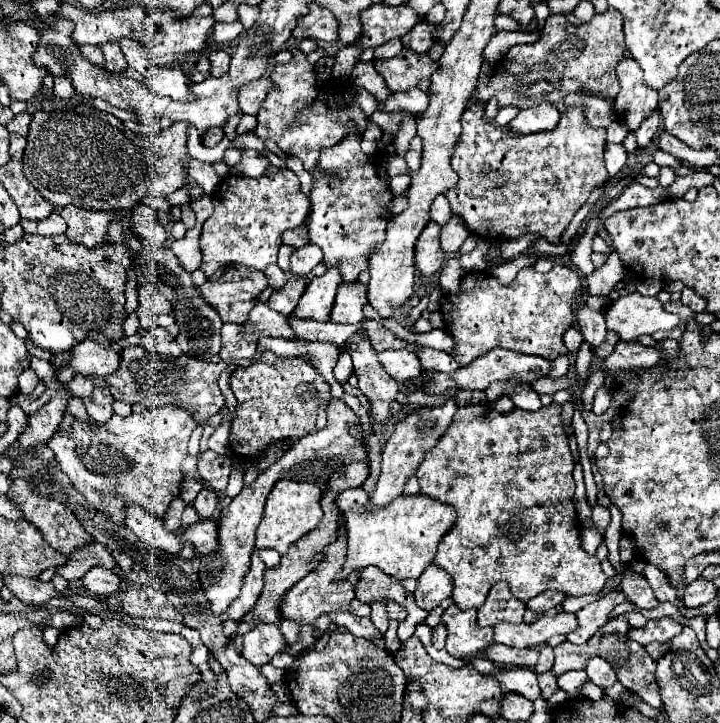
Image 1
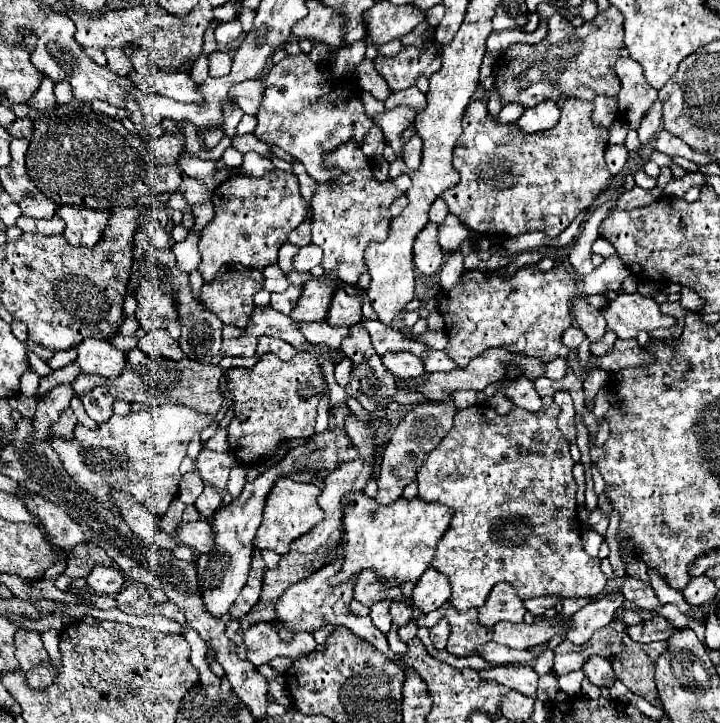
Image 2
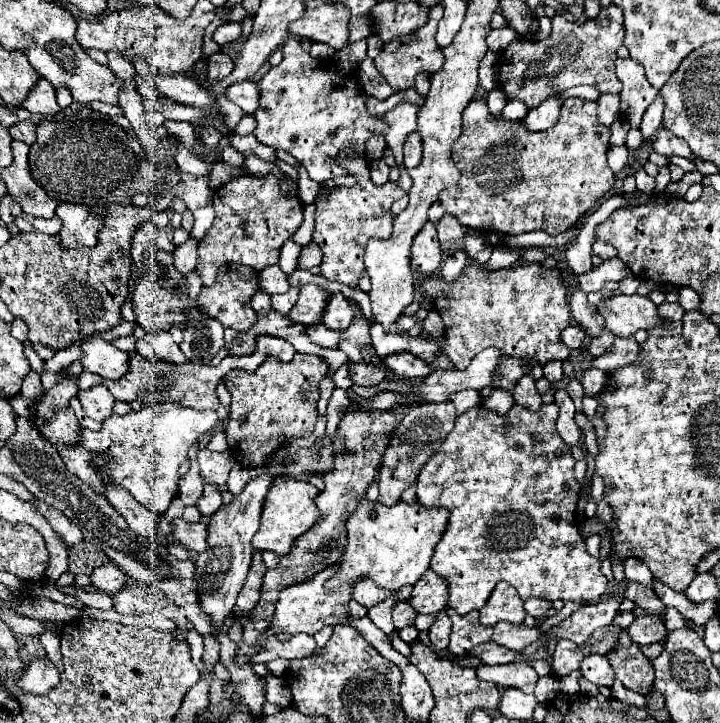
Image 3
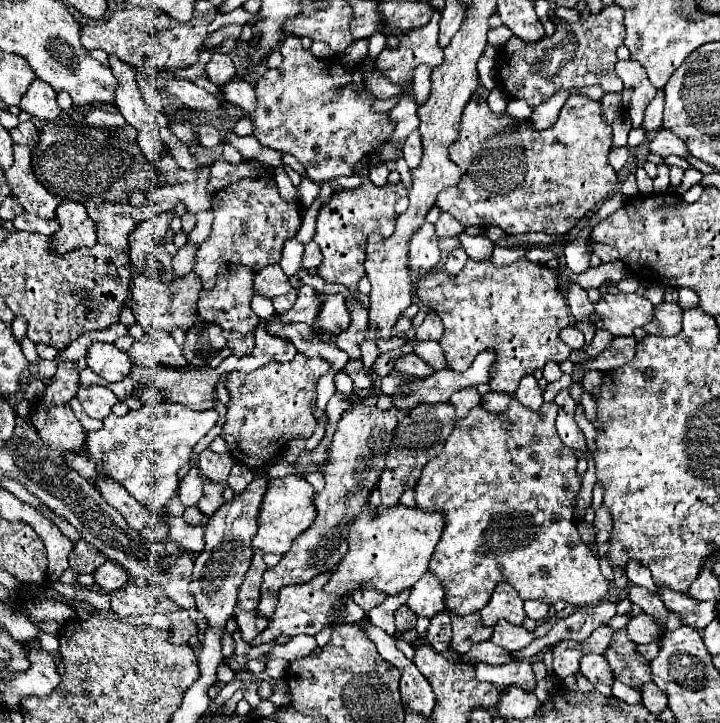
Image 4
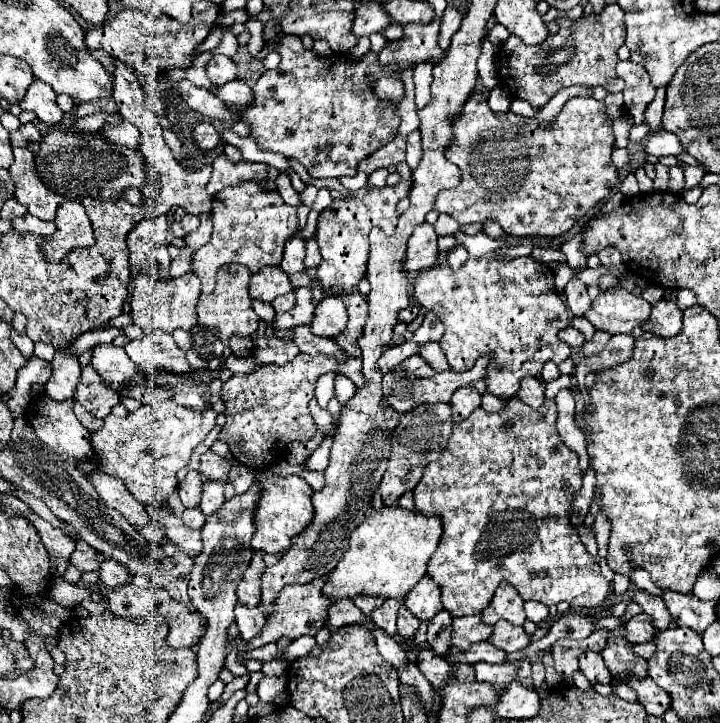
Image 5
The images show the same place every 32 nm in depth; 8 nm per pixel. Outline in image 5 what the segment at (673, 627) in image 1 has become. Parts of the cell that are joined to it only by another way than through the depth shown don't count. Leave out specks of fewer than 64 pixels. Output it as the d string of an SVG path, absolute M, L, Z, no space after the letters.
M638 614L634 618L630 618L624 624L626 630L626 640L632 644L642 644L642 642L652 642L658 634L658 630L652 626L652 618L648 614Z

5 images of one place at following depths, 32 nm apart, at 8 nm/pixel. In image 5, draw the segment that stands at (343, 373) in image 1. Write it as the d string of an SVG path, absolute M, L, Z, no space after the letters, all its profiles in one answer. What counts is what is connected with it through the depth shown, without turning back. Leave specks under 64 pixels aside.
M336 374L336 392L334 394L340 402L346 402L348 398L352 398L354 390L356 390L356 386L352 384L350 378L346 378L344 374Z

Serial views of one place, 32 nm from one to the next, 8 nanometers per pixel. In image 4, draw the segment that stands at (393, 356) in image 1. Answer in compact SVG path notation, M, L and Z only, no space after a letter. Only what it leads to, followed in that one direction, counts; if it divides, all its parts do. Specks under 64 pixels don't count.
M404 354L404 356L396 358L396 360L392 360L392 364L394 364L394 370L398 370L398 372L402 372L402 374L406 374L406 376L426 378L426 376L430 376L430 374L434 372L434 370L432 370L424 360L420 360L416 354Z

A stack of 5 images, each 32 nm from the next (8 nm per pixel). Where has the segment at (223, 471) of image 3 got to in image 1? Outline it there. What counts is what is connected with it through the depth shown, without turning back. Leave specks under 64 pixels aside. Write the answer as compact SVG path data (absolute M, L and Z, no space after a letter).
M206 450L198 456L198 472L208 484L208 488L216 492L224 492L230 476L230 460L224 454Z

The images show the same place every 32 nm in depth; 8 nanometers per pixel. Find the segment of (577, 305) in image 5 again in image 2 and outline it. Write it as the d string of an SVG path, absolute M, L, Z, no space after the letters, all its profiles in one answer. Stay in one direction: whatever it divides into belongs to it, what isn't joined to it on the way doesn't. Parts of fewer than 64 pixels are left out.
M584 294L576 296L574 318L576 318L576 324L580 326L580 330L586 334L586 338L590 342L598 342L598 340L604 338L604 334L606 334L604 316L600 314L600 310L596 310L596 308L592 308L592 306L586 304Z

